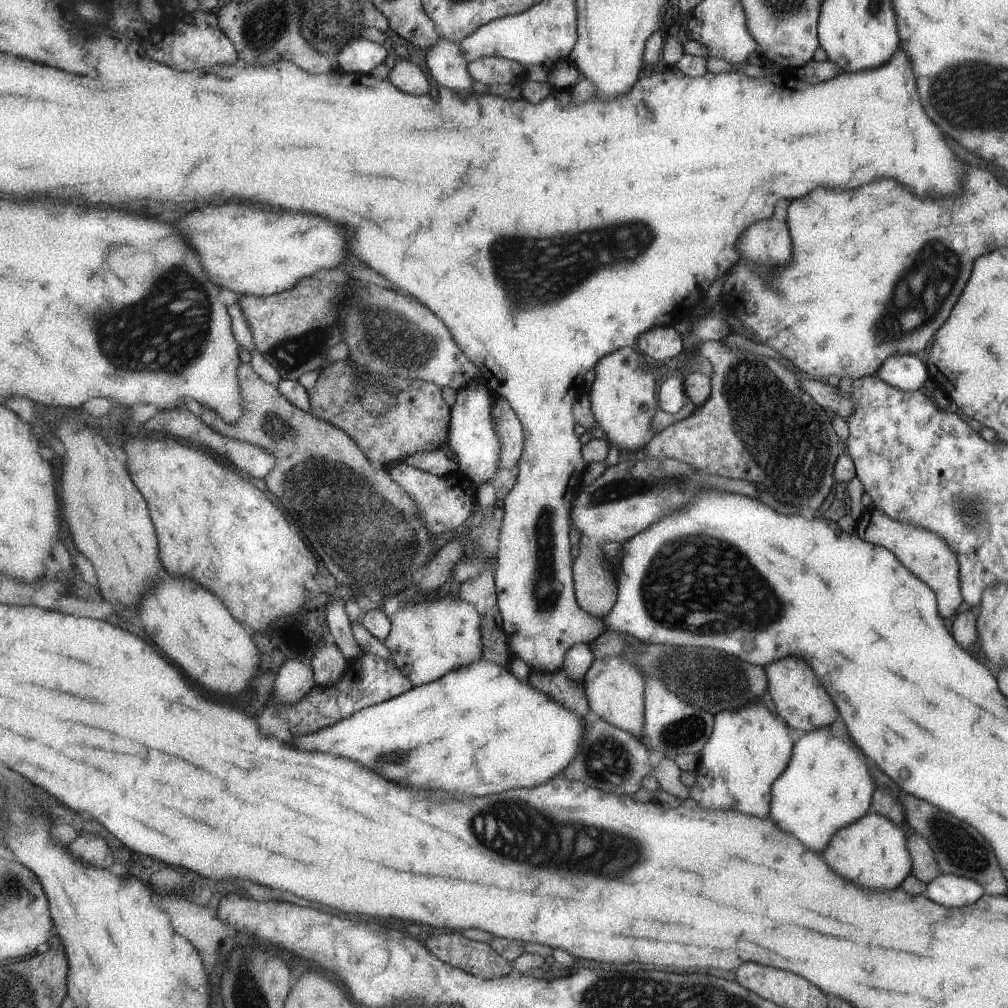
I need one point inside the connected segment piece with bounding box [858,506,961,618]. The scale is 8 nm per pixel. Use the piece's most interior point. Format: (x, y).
(923, 553)

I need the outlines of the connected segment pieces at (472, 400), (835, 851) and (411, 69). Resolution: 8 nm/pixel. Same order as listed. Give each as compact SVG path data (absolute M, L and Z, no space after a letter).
M469 381L456 390L447 446L457 455L458 470L470 481L480 485L488 482L491 474L499 469L500 440L492 427L492 409L489 397L494 398L485 385Z
M867 812L855 823L840 828L825 847L823 856L829 860L829 868L833 868L837 876L845 876L845 880L869 890L897 888L912 870L912 857L903 832L877 813Z
M396 59L394 66L388 72L388 81L401 92L409 94L425 94L429 90L429 80L423 76L423 72L415 64L407 59Z

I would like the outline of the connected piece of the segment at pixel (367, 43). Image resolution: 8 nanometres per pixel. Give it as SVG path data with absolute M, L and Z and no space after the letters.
M365 37L350 40L337 54L339 68L348 73L367 74L384 62L387 52L377 43Z

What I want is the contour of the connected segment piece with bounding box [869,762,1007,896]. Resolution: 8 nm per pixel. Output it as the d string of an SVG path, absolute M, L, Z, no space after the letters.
M873 762L869 764L869 770L873 780L875 780L875 786L883 787L894 795L902 806L905 822L913 828L915 833L924 836L925 840L928 841L934 852L936 863L941 864L941 873L949 872L949 874L957 875L958 877L977 881L984 887L984 894L991 894L991 896L1005 894L1007 882L1003 878L1003 872L1001 872L1001 868L999 868L999 864L995 860L993 850L989 848L989 844L983 840L983 836L977 830L973 830L969 824L963 824L961 820L955 820L947 812L941 812L939 808L935 808L935 806L931 806L931 804L923 802L923 800L917 800L915 796L905 794L881 770L877 770L877 766Z

